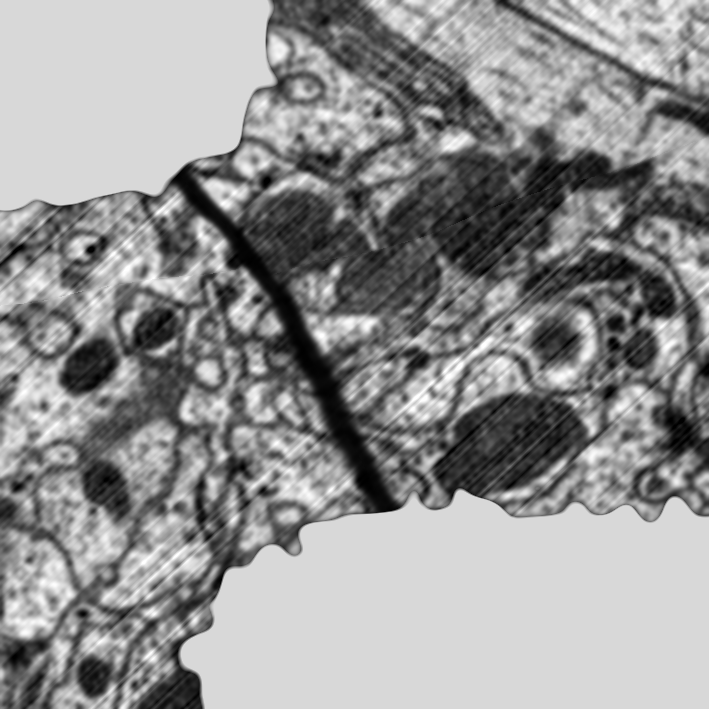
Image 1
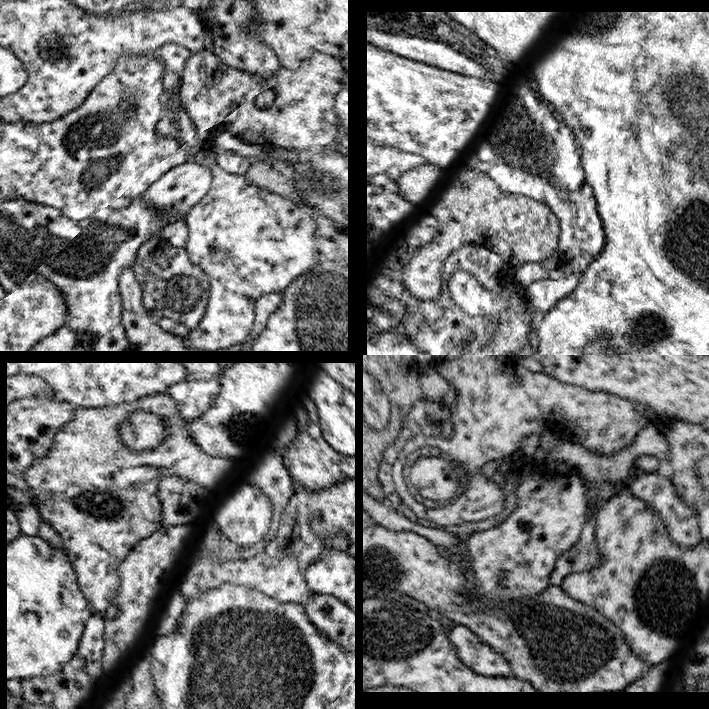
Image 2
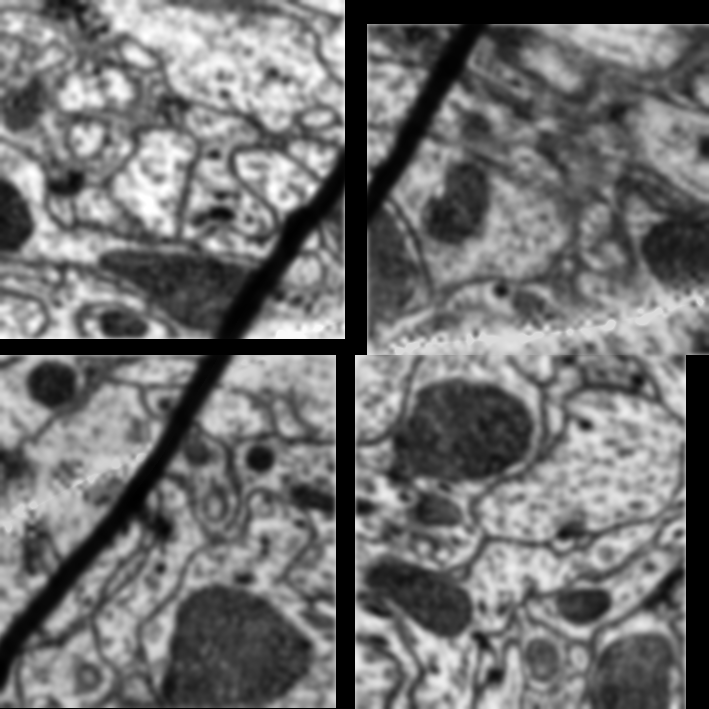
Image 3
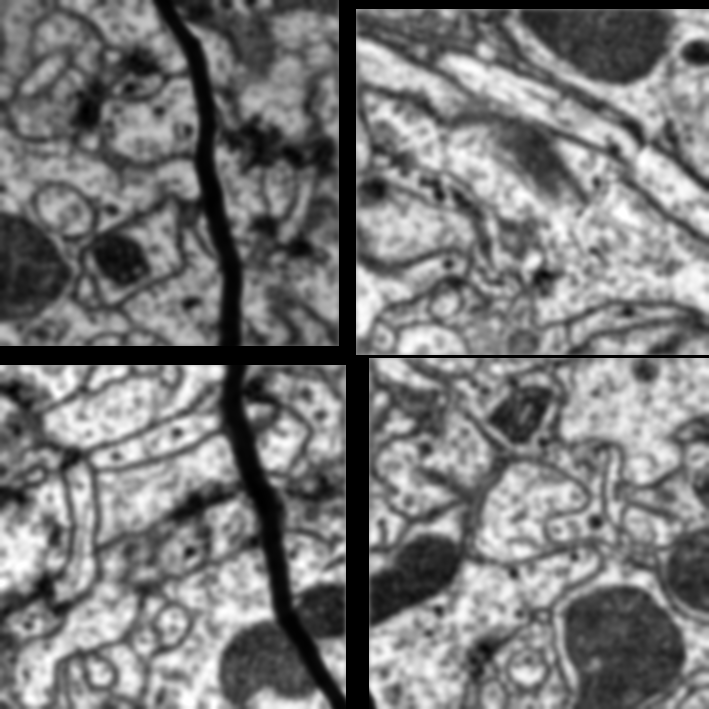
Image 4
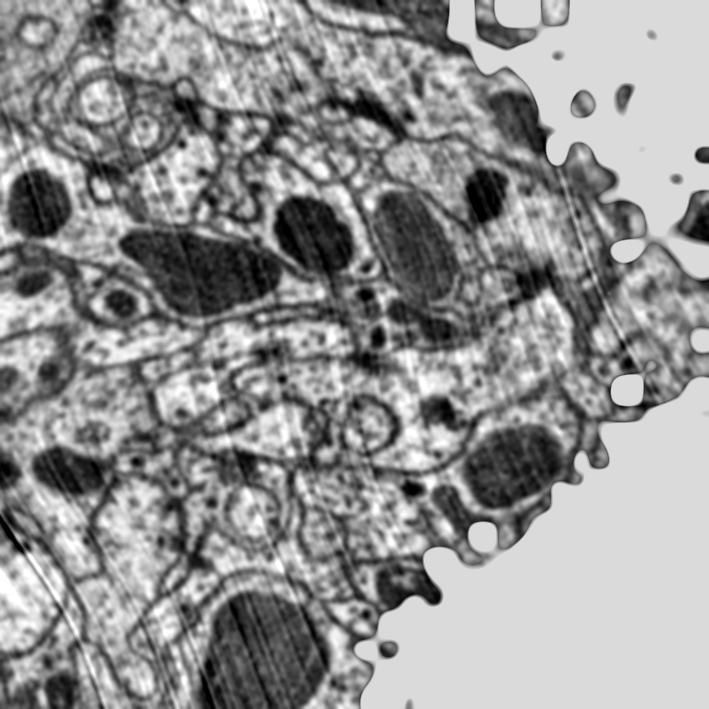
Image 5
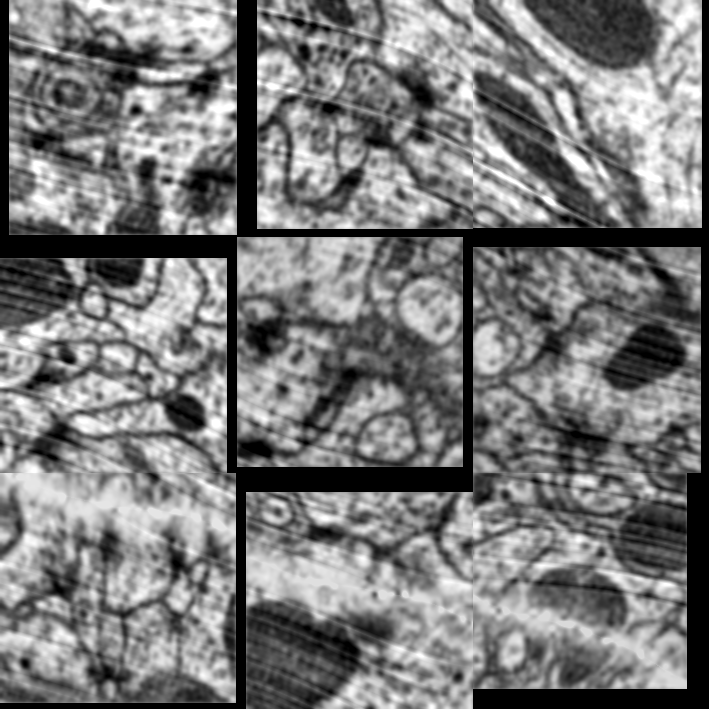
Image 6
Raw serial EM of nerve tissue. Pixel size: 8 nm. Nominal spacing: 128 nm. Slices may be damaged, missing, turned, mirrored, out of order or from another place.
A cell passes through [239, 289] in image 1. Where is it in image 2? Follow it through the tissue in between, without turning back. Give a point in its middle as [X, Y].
[660, 602]

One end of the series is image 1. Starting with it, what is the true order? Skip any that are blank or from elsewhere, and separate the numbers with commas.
1, 3, 5, 2, 6, 4

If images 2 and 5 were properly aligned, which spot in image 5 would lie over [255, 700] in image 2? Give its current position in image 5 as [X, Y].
[265, 679]

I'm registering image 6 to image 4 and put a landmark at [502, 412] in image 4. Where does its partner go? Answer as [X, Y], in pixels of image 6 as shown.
[452, 411]

